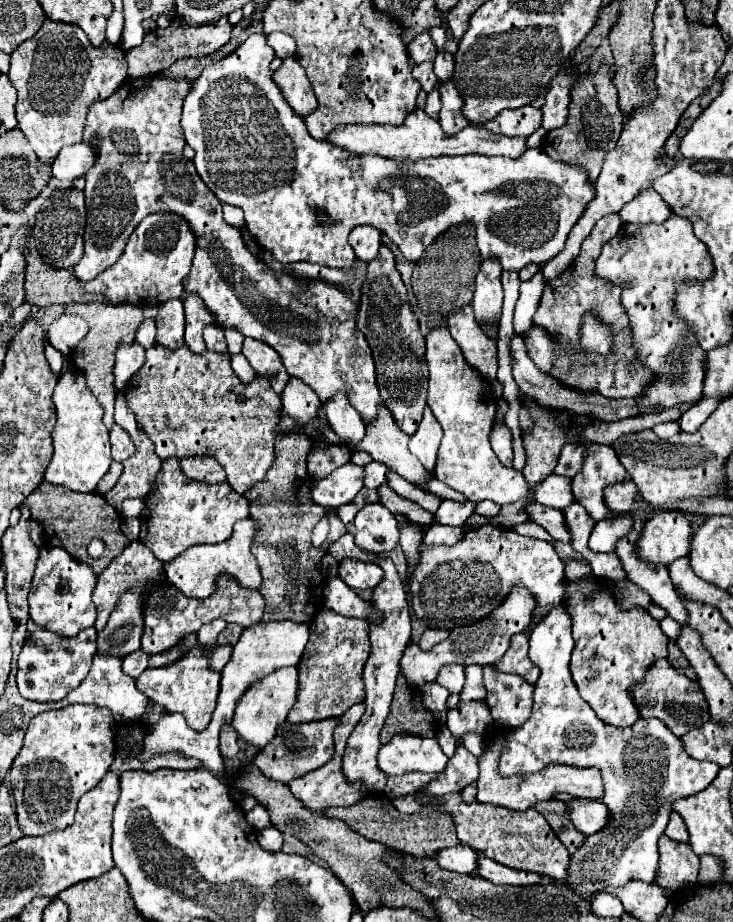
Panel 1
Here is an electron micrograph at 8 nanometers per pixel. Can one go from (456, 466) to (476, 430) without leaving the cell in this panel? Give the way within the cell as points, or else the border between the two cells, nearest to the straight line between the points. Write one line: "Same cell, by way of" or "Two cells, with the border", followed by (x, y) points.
Same cell, by way of (465, 475), (479, 461)

